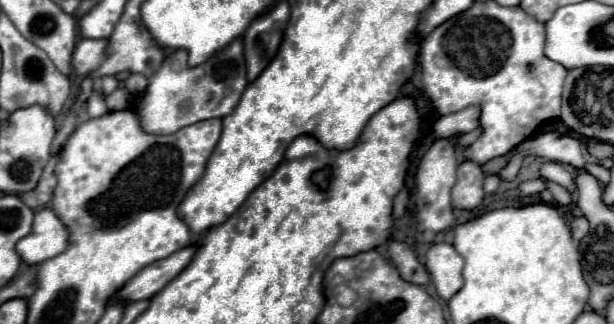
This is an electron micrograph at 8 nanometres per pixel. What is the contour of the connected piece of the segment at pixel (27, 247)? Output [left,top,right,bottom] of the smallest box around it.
[17,208,67,264]

